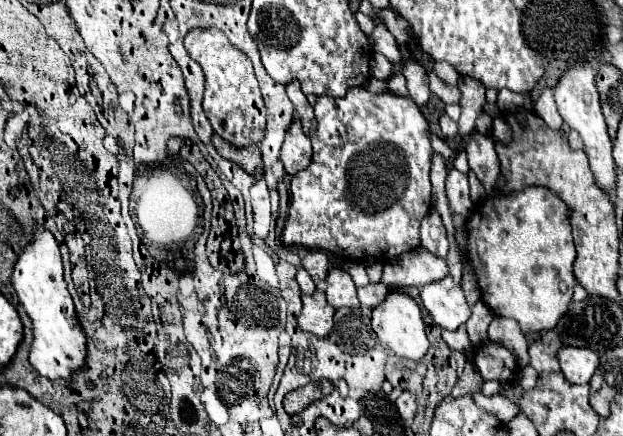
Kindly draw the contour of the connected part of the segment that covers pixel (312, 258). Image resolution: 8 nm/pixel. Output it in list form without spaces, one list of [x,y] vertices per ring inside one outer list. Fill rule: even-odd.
[[[308,249],[302,257],[302,267],[310,273],[310,277],[314,279],[316,285],[322,285],[326,281],[326,275],[328,275],[330,261],[328,261],[328,255],[324,251]]]

